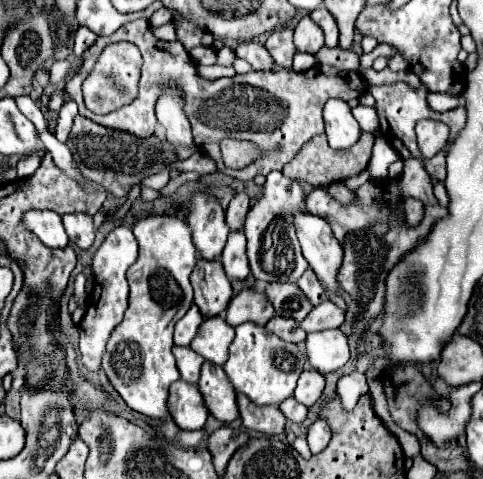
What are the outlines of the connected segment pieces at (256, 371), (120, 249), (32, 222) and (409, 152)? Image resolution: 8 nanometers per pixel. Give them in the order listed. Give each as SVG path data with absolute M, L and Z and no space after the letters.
M246 322L236 326L236 338L230 344L230 358L224 364L224 372L234 390L246 394L256 406L278 406L292 396L298 376L304 370L304 362L306 354L298 344L284 342L264 326Z
M128 226L114 228L102 246L92 256L92 268L94 268L94 288L88 294L86 300L86 316L80 322L80 364L88 372L98 372L102 366L102 356L106 352L106 342L112 330L122 322L122 316L128 308L128 282L126 282L126 270L136 262L138 258L138 242Z
M30 210L24 213L22 222L48 248L64 248L64 246L68 246L68 236L64 232L60 214L50 210Z
M396 82L392 86L372 86L370 94L376 98L376 112L378 112L378 118L380 118L382 136L392 144L392 148L402 158L418 158L420 156L420 150L418 150L418 144L416 144L416 134L414 134L414 126L416 126L418 120L432 118L432 120L440 120L440 122L448 124L450 126L450 140L454 140L458 136L458 132L462 130L462 126L466 124L466 110L464 108L454 108L454 110L448 110L448 112L430 110L430 106L426 104L428 90L424 86L420 86L418 90L412 90L404 82Z

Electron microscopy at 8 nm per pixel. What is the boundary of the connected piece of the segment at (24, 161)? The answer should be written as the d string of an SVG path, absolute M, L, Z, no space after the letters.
M38 154L20 158L20 162L18 162L18 166L16 166L16 168L18 168L18 176L20 176L20 178L32 176L32 172L36 172L38 166L40 166L40 156L38 156Z

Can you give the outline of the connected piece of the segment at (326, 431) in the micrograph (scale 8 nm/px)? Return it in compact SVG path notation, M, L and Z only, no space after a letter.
M316 420L310 428L308 428L308 446L312 454L318 454L320 450L326 448L326 444L330 442L330 426L324 420Z

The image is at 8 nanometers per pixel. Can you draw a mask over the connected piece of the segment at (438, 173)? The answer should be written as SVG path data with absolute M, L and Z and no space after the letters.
M444 150L444 152L438 152L434 158L426 160L426 170L428 170L428 174L430 174L434 180L440 180L440 182L446 178L446 160L444 160L444 156L446 156L446 150Z

